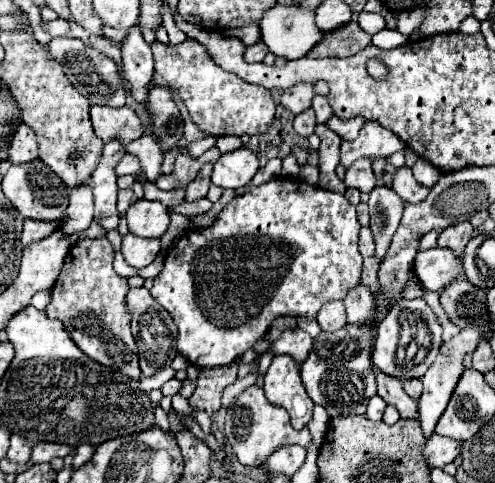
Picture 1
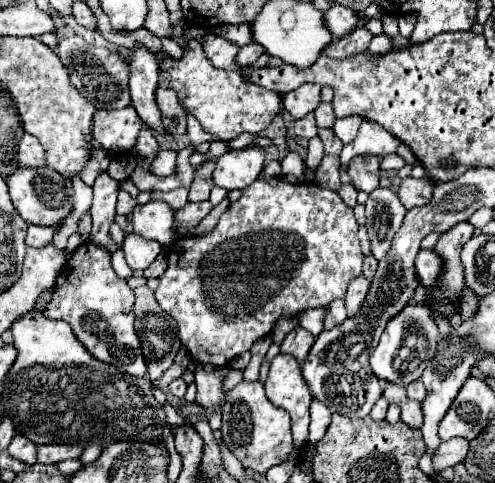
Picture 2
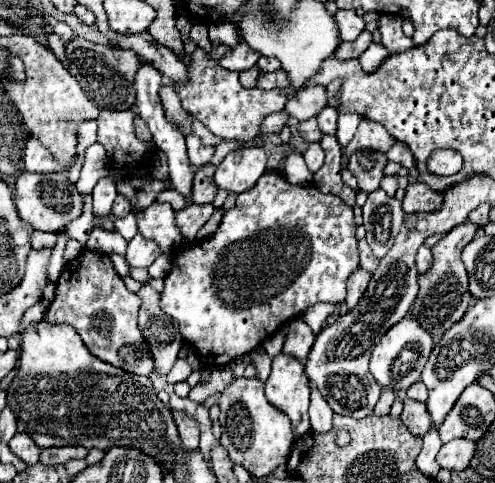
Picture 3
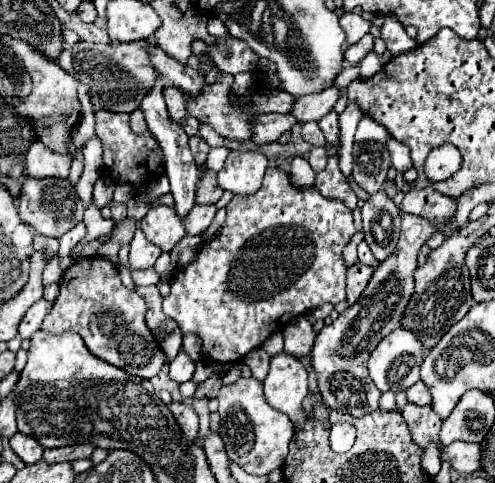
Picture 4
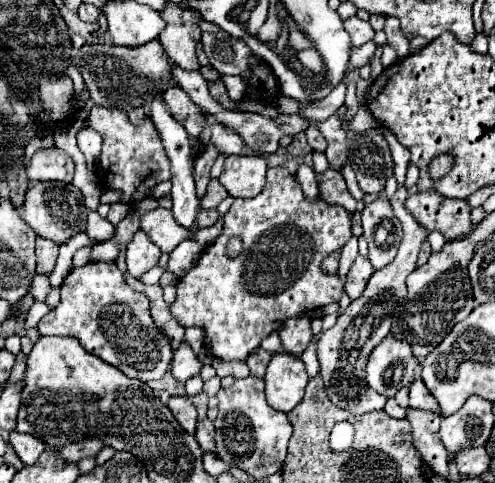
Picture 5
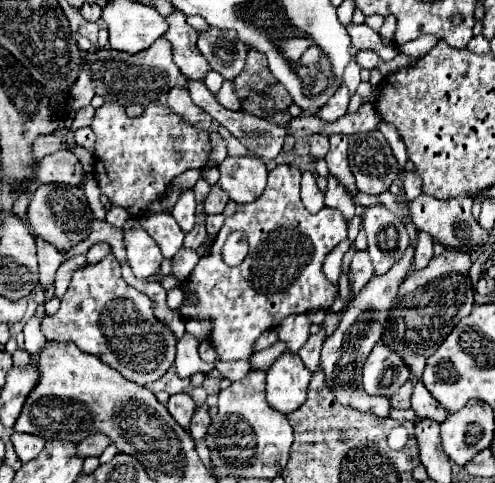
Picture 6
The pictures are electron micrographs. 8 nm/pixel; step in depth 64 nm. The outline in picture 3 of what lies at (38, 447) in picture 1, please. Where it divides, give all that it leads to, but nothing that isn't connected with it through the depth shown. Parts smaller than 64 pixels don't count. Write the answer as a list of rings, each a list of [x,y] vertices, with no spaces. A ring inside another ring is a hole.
[[[64,446],[64,448],[46,448],[40,454],[42,464],[64,464],[70,458],[84,458],[88,454],[82,446]]]

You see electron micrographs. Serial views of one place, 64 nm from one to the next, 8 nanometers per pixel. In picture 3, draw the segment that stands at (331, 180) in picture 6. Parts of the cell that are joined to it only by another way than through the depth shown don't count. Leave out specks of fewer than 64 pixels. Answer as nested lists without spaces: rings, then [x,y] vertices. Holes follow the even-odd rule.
[[[324,134],[320,140],[324,152],[326,152],[326,162],[324,166],[314,174],[314,184],[326,192],[326,194],[336,194],[340,196],[348,206],[354,206],[354,196],[348,196],[348,186],[340,178],[342,170],[342,152],[340,144],[334,134]]]

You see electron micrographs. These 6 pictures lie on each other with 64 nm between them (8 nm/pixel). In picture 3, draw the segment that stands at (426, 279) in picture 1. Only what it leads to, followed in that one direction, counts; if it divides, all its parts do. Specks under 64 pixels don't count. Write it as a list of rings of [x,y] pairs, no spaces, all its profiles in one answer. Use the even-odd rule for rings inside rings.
[[[420,246],[418,254],[416,254],[416,268],[420,274],[428,272],[428,266],[432,266],[432,254],[428,246]]]

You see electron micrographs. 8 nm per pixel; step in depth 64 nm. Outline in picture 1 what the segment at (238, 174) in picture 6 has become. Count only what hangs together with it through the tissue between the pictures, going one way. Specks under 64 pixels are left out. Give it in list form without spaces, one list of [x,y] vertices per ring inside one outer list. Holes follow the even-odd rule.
[[[248,146],[238,148],[234,152],[222,154],[220,160],[214,164],[212,184],[220,188],[238,190],[252,180],[258,168],[260,168],[258,154],[254,154]]]

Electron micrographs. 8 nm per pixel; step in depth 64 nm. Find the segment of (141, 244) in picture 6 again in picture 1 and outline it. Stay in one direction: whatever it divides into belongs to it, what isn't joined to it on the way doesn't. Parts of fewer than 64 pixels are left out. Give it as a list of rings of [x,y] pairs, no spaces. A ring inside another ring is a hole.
[[[126,234],[122,240],[122,254],[124,260],[134,268],[148,266],[156,254],[160,252],[160,240],[152,238],[138,238],[134,234]]]

